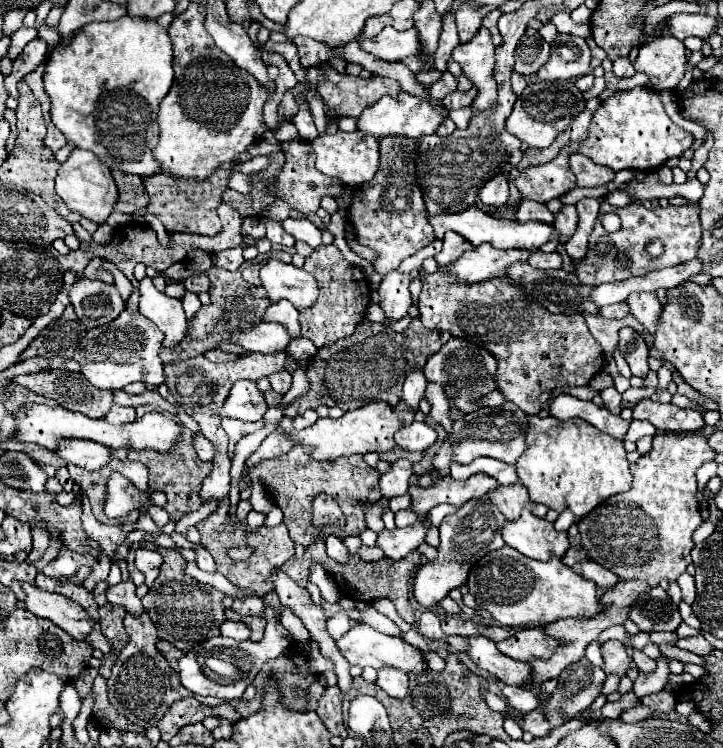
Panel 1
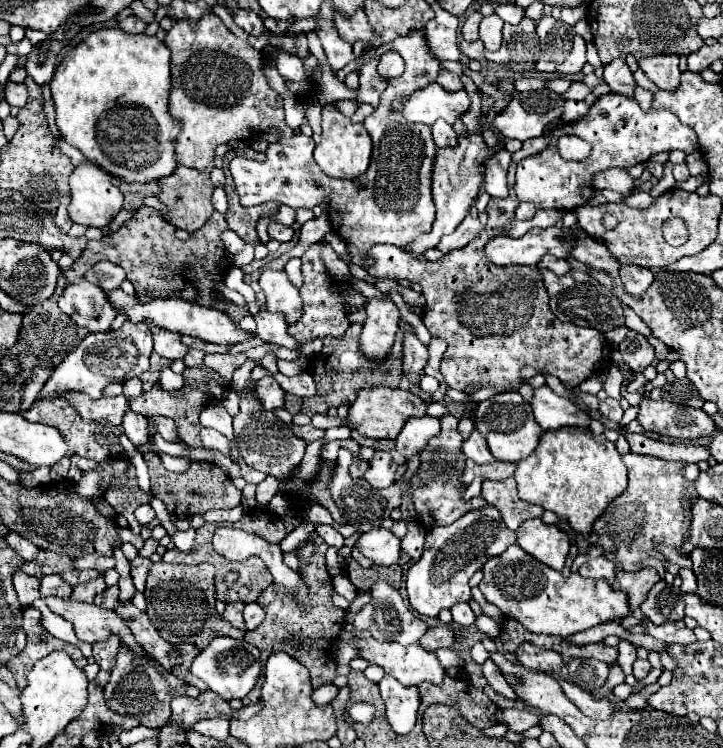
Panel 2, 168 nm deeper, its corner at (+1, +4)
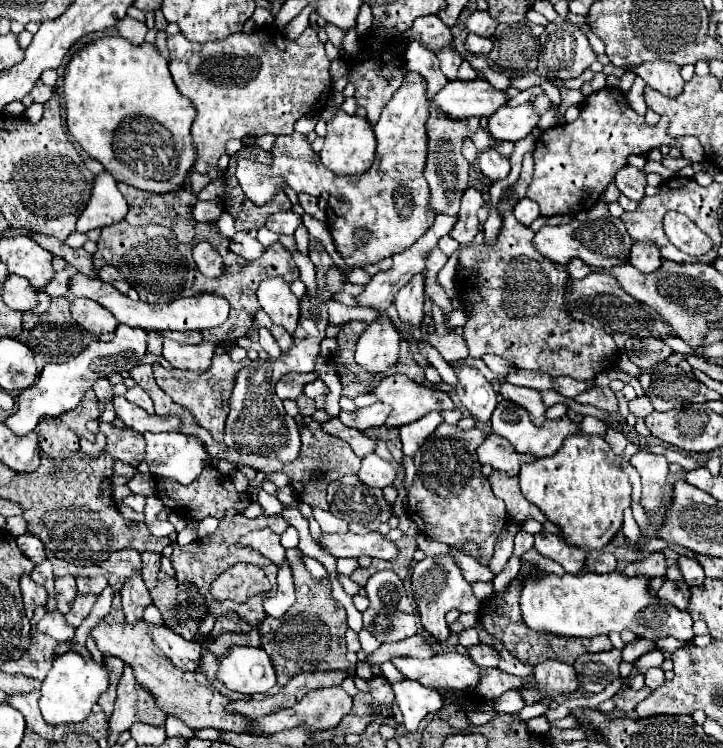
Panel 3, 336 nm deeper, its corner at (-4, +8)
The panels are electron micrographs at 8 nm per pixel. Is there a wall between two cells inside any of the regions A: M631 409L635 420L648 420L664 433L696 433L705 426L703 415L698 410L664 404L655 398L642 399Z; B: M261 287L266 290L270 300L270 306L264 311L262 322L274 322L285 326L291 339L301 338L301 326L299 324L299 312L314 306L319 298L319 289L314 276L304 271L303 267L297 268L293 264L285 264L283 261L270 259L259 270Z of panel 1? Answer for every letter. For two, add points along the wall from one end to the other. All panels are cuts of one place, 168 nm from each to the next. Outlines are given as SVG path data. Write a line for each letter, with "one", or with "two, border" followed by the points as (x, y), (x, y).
A: one
B: two, border (271, 304), (286, 299), (299, 311)

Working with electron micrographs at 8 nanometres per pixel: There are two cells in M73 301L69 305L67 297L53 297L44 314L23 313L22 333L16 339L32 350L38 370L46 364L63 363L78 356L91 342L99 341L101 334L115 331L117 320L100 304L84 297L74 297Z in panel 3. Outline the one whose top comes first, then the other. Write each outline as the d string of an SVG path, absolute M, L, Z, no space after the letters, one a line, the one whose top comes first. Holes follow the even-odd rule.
M53 297L48 310L40 316L30 311L23 313L22 333L16 339L32 350L38 370L49 363L66 362L78 356L91 342L99 341L98 337L83 331L75 323L67 297Z
M74 297L73 301L70 313L83 331L96 337L115 331L117 320L100 304L84 297Z

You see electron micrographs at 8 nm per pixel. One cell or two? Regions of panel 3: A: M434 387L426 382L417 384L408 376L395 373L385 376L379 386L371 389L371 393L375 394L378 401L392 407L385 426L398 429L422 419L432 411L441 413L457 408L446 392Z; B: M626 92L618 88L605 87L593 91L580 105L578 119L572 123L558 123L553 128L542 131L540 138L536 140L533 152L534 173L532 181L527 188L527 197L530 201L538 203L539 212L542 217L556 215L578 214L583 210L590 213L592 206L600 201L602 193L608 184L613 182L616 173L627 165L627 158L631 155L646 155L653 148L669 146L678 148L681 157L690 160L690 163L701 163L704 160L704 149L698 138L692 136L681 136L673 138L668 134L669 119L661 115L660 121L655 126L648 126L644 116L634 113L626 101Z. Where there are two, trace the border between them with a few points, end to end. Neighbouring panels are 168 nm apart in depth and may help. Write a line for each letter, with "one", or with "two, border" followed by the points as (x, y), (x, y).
A: one
B: one

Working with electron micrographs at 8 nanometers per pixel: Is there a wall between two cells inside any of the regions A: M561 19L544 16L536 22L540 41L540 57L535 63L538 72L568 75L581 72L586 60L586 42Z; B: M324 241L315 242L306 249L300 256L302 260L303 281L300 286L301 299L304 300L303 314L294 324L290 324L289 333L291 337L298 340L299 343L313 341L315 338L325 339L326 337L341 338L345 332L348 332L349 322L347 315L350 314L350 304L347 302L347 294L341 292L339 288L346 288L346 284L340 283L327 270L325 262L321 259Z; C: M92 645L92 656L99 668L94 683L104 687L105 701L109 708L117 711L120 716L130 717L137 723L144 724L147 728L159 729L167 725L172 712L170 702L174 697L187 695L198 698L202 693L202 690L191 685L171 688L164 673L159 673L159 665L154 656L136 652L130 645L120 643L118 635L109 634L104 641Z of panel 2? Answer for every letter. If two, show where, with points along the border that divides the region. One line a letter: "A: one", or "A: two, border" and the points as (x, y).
A: one
B: one
C: two, border (120, 643), (113, 665), (105, 686)

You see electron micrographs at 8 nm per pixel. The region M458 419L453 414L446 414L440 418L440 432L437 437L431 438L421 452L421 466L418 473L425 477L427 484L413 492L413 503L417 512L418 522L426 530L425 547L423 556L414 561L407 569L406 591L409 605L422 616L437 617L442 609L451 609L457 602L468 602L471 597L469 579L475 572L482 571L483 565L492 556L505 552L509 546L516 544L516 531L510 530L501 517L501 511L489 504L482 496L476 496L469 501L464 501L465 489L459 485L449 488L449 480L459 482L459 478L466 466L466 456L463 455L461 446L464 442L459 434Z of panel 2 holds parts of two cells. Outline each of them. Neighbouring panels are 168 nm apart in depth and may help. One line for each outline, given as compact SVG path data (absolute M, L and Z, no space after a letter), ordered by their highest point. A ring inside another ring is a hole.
M453 414L441 416L439 435L431 438L421 452L421 466L418 468L418 473L425 477L427 484L413 492L413 503L418 522L421 523L424 530L452 524L469 510L484 508L488 503L481 495L469 501L464 501L463 493L465 489L463 487L455 485L456 488L449 488L449 480L455 480L455 483L459 482L466 466L466 456L463 455L461 450L464 440L459 434L457 425L458 419Z
M489 503L484 508L469 510L452 524L433 527L426 533L423 556L407 569L405 581L409 605L426 617L437 617L442 609L470 601L469 579L482 571L490 557L516 544L516 531L510 530L502 520L501 511Z

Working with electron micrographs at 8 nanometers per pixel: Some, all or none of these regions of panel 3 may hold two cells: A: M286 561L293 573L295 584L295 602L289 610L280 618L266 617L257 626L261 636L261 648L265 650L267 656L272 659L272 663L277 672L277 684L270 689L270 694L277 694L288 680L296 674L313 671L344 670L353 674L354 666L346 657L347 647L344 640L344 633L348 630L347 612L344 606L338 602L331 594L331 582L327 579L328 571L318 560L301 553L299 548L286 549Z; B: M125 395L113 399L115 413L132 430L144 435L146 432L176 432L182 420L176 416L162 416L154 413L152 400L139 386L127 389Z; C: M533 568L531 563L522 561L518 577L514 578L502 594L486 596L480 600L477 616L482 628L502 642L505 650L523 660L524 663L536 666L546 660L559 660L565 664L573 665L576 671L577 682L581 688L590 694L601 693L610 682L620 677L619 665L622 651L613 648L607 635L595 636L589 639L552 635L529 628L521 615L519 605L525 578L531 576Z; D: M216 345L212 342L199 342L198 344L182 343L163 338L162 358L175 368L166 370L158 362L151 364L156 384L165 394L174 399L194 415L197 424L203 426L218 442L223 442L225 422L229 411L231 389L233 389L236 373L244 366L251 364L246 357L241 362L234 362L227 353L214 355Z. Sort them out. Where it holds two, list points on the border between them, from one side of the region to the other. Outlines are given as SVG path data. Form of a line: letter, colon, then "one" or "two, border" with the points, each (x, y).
A: two, border (301, 553), (300, 559), (306, 569), (314, 577), (326, 579)
B: two, border (125, 395), (128, 400), (148, 412), (153, 412)
C: two, border (612, 648), (605, 651), (599, 650), (592, 653), (583, 653), (573, 665)
D: two, border (214, 355), (211, 358), (209, 367), (200, 374), (189, 370), (174, 369)

